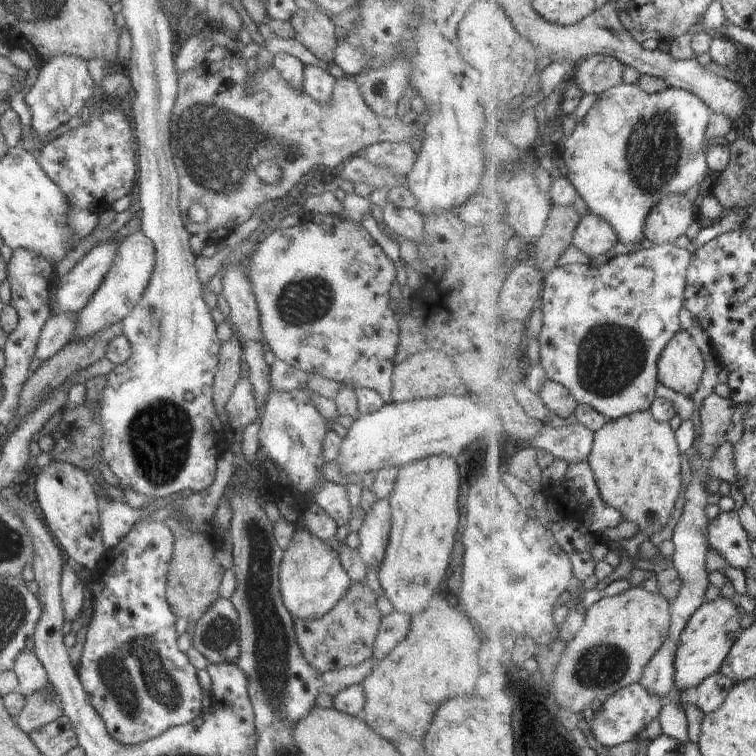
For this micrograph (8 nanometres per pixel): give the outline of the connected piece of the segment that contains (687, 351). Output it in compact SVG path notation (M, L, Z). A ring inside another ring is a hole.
M684 328L666 347L659 363L659 379L677 393L694 396L706 372L705 355Z

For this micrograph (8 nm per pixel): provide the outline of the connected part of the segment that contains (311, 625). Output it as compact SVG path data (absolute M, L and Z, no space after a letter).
M351 582L351 587L321 619L294 620L297 643L306 660L321 673L358 666L371 658L382 615L376 607L376 595L368 586Z

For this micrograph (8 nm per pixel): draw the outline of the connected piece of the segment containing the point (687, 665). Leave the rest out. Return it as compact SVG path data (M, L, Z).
M720 597L714 601L704 603L690 619L681 638L681 646L677 652L677 687L682 691L694 693L699 686L718 674L733 651L737 640L745 631L740 624L743 610L738 605L738 597L731 599Z

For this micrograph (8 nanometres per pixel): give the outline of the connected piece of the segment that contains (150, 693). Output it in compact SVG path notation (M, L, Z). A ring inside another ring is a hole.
M140 519L132 528L125 534L123 539L113 547L110 547L102 555L98 568L91 572L91 578L88 580L88 588L90 596L93 598L93 615L89 621L89 630L86 635L82 656L79 665L75 668L78 678L90 697L91 705L94 710L100 715L100 718L105 724L105 729L108 734L121 745L137 745L156 737L159 737L169 728L186 724L194 720L200 715L200 711L205 705L203 698L203 690L196 679L196 668L190 663L186 653L182 652L176 643L178 635L176 633L175 622L177 616L172 612L165 595L165 586L167 583L167 574L172 560L172 550L175 538L169 526L163 521L155 521L154 519Z

